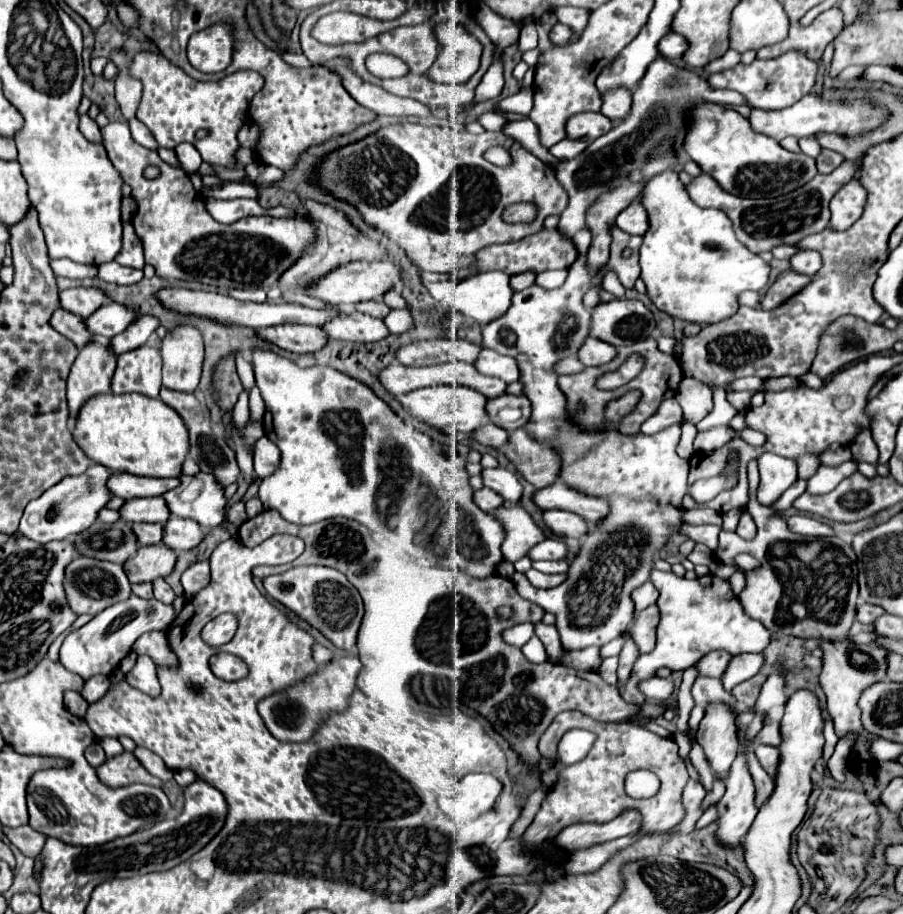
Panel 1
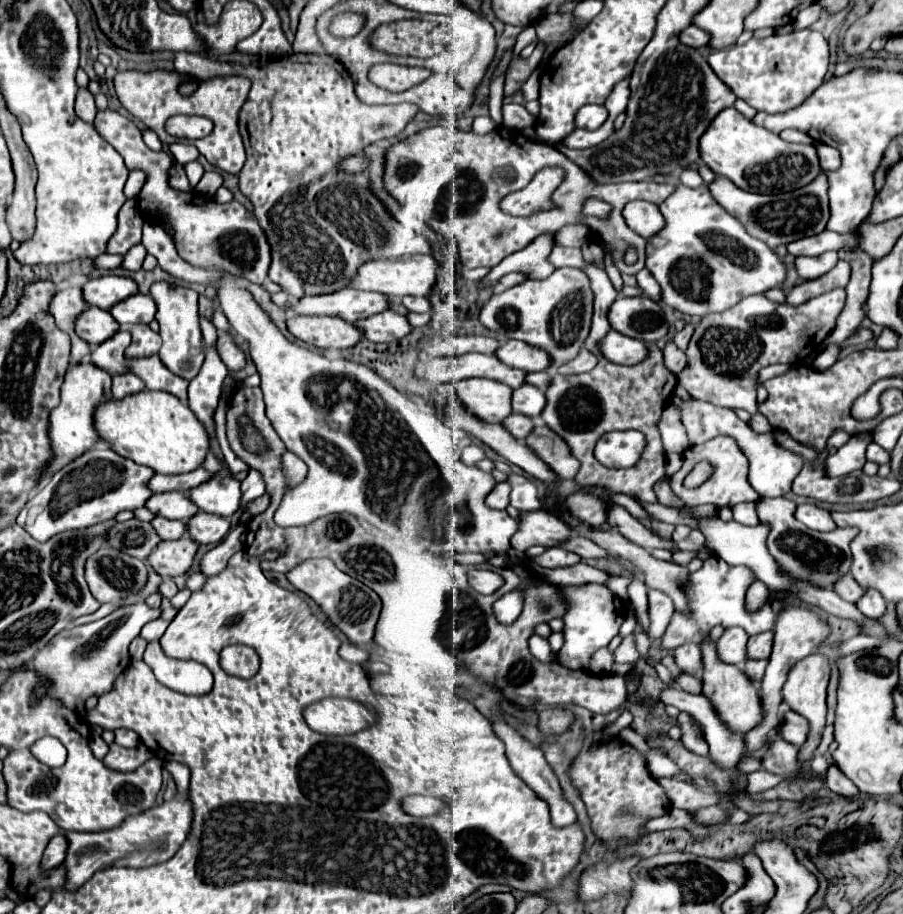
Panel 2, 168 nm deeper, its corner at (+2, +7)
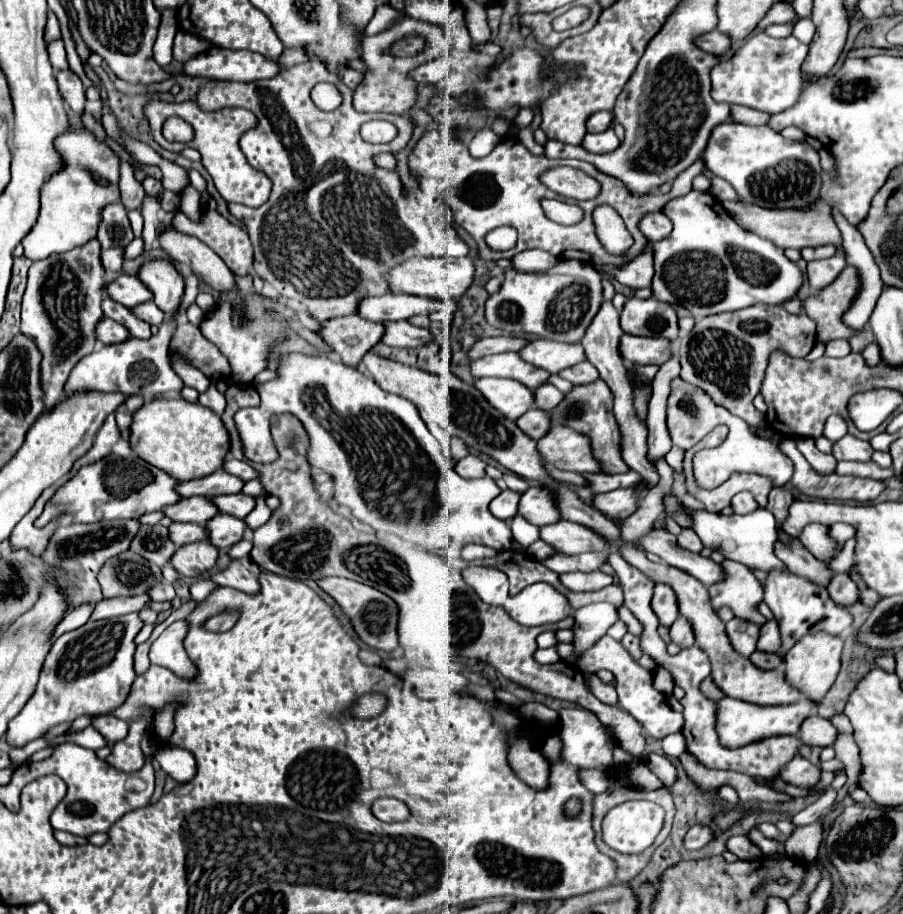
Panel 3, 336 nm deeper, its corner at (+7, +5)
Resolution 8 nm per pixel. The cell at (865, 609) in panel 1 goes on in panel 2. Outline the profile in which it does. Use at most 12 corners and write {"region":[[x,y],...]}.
{"region":[[851,576],[835,586],[843,600],[857,604],[865,590]]}

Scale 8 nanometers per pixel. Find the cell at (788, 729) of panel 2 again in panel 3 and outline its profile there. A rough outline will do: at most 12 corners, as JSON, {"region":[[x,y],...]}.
{"region":[[814,714],[798,738],[810,746],[832,746],[838,730]]}

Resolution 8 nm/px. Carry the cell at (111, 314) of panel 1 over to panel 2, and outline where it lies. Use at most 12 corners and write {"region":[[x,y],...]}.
{"region":[[131,294],[109,312],[119,326],[149,324],[155,302]]}

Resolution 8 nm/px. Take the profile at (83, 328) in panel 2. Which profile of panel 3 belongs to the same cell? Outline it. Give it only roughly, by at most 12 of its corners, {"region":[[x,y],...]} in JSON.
{"region":[[110,318],[98,324],[100,344],[118,344],[130,338],[122,324]]}

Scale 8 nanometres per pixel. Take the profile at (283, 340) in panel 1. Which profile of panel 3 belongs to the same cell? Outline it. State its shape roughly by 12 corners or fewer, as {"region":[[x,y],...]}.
{"region":[[362,316],[324,322],[320,336],[356,366],[384,324]]}

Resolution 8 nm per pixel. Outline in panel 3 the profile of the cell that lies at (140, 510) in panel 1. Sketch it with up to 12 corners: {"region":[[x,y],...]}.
{"region":[[192,496],[164,508],[174,522],[206,524],[220,510],[210,498]]}

